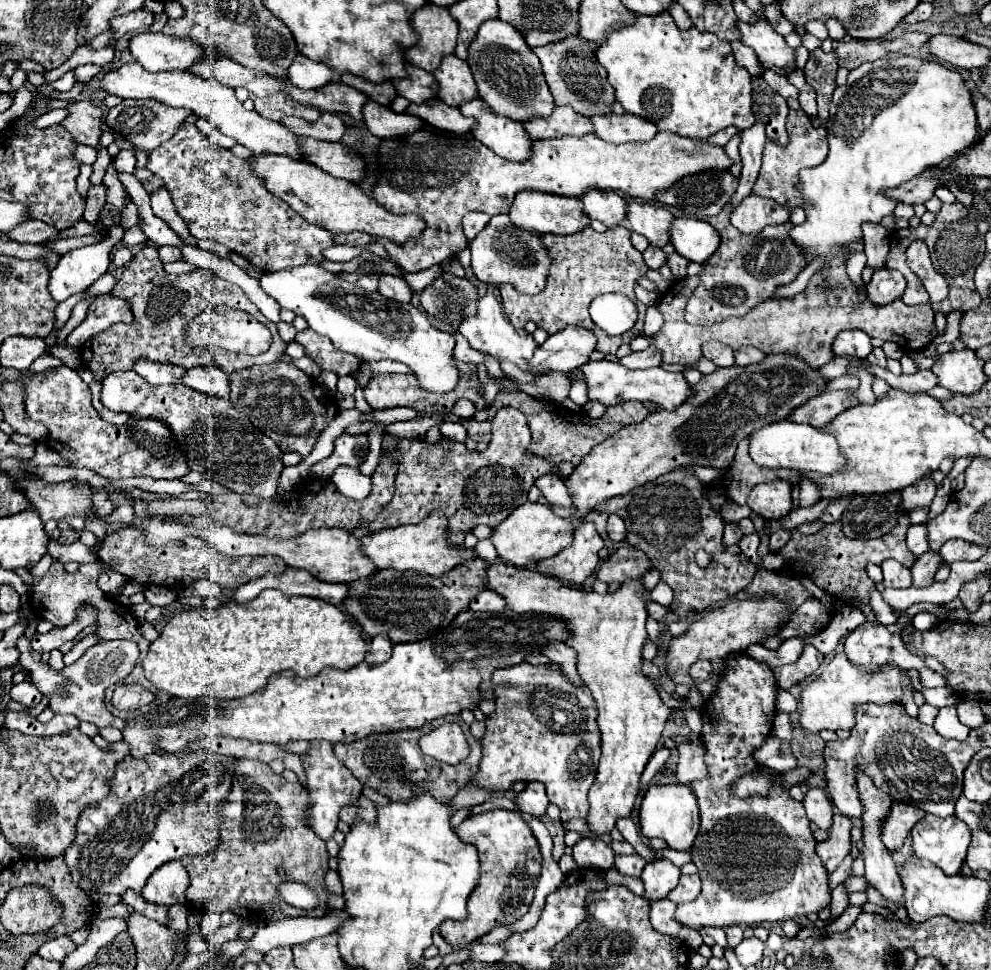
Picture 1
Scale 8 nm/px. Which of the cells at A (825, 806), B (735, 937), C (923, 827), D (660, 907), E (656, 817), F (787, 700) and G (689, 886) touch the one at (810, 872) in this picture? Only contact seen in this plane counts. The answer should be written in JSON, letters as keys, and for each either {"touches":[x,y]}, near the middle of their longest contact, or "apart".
{"A":{"touches":[805,812]},"B":{"touches":[732,924]},"C":"apart","D":{"touches":[674,918]},"E":{"touches":[699,814]},"F":{"touches":[774,701]},"G":{"touches":[697,895]}}

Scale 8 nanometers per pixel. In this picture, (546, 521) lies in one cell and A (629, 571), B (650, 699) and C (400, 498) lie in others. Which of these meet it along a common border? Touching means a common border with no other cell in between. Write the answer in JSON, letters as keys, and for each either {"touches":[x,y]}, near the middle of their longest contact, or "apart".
{"A":"apart","B":{"touches":[514,564]},"C":{"touches":[509,514]}}

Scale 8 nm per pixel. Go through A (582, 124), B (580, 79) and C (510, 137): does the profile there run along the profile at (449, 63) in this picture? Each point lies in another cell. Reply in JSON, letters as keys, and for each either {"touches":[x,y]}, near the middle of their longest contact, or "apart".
{"A":"apart","B":"apart","C":{"touches":[467,100]}}

